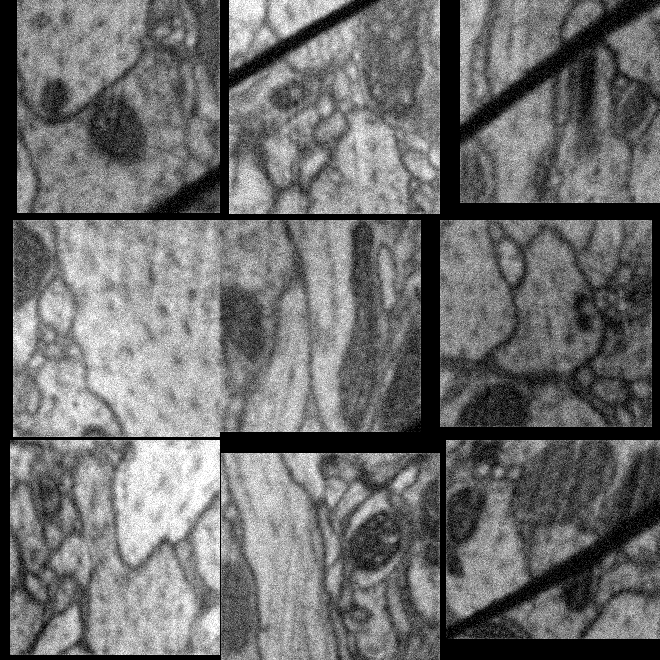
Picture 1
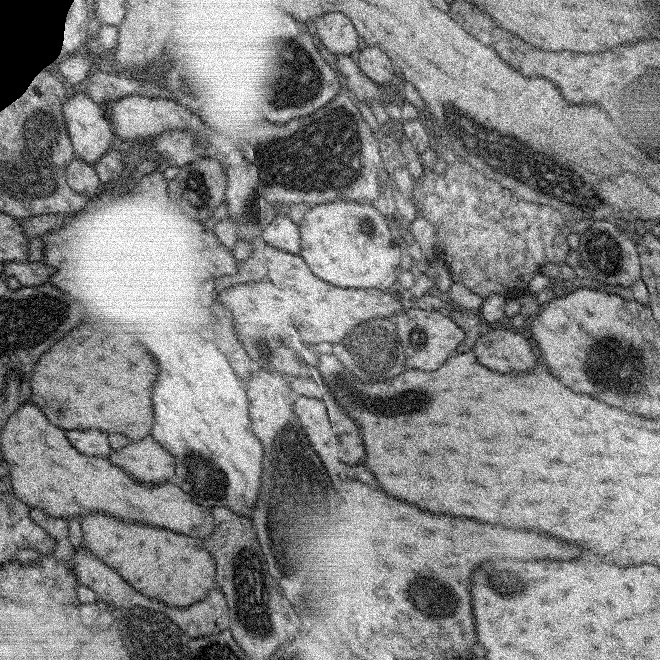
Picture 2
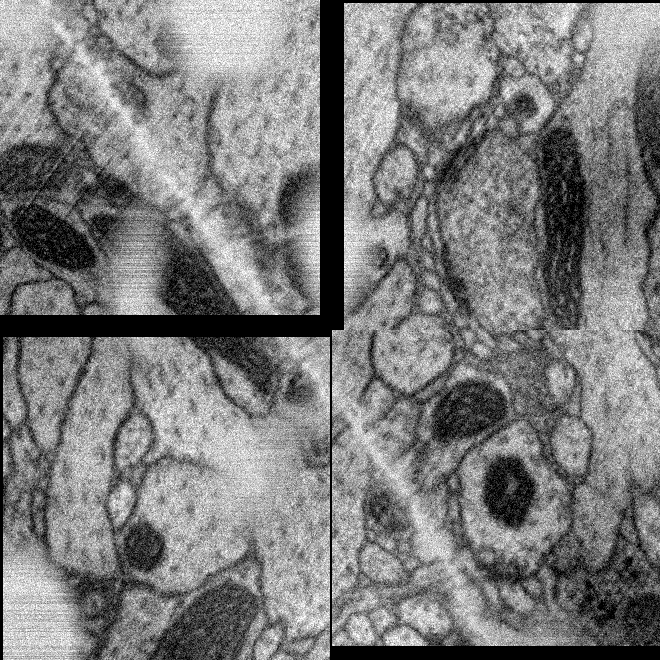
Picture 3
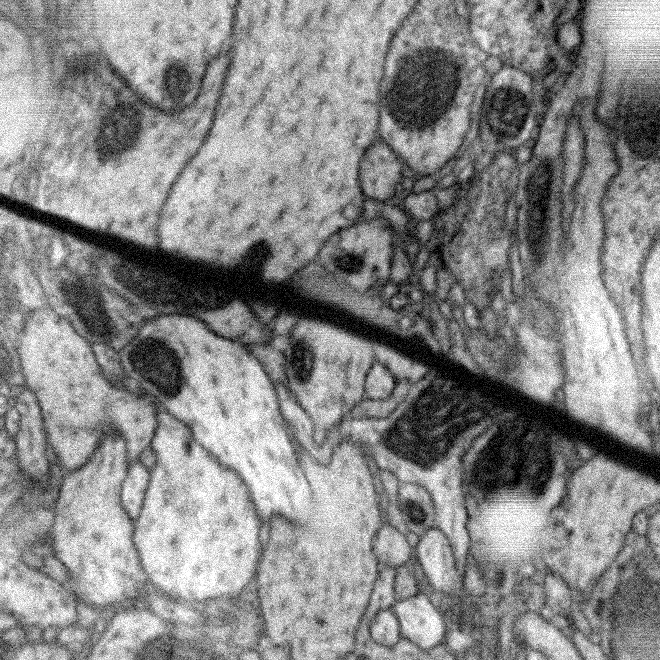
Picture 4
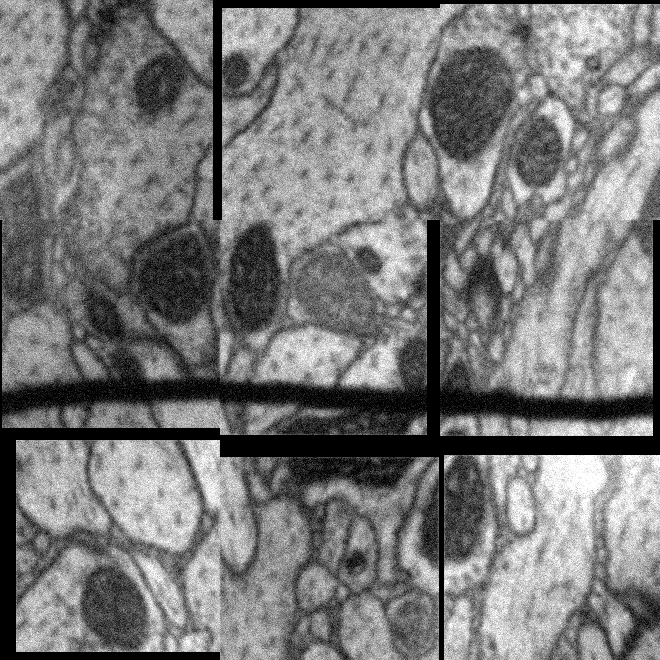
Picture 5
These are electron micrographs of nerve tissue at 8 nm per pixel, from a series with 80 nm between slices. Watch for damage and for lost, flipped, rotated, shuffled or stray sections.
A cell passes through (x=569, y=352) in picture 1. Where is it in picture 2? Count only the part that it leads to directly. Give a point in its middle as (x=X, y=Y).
(x=46, y=471)

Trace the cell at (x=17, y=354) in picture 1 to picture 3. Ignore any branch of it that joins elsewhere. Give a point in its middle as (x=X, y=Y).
(x=450, y=59)

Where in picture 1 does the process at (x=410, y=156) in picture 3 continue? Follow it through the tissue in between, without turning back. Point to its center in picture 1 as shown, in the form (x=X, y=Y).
(x=55, y=310)

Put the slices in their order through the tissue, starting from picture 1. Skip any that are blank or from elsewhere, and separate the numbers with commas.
1, 5, 4, 2, 3

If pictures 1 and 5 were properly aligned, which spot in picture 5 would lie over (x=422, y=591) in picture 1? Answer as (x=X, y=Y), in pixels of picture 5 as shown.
(x=471, y=205)

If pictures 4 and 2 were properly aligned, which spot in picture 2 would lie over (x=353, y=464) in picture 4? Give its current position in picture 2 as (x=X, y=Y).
(x=203, y=257)

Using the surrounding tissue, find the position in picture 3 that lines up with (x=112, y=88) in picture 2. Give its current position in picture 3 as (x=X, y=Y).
(x=454, y=637)

